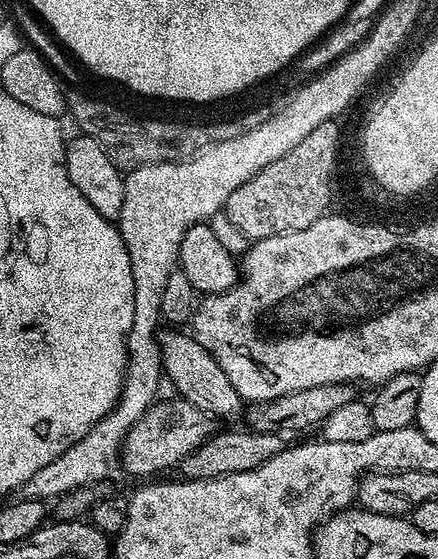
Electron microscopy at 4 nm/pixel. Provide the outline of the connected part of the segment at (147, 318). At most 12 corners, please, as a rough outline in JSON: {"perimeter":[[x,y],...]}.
{"perimeter":[[281,116],[126,173],[133,270],[119,400],[22,499],[99,486],[163,378],[161,302],[181,238],[277,162]]}

